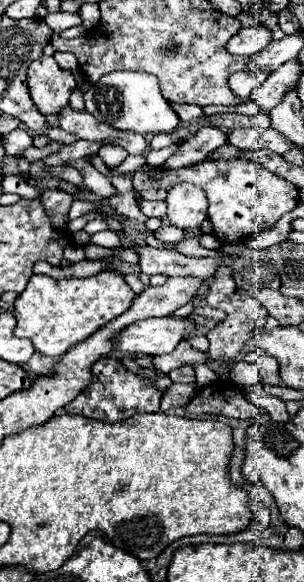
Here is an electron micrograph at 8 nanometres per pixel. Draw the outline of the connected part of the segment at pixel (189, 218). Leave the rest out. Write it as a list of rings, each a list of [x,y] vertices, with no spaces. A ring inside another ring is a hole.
[[[178,184],[170,188],[168,198],[168,222],[184,232],[198,230],[200,224],[206,220],[208,200],[204,190],[194,184]]]

